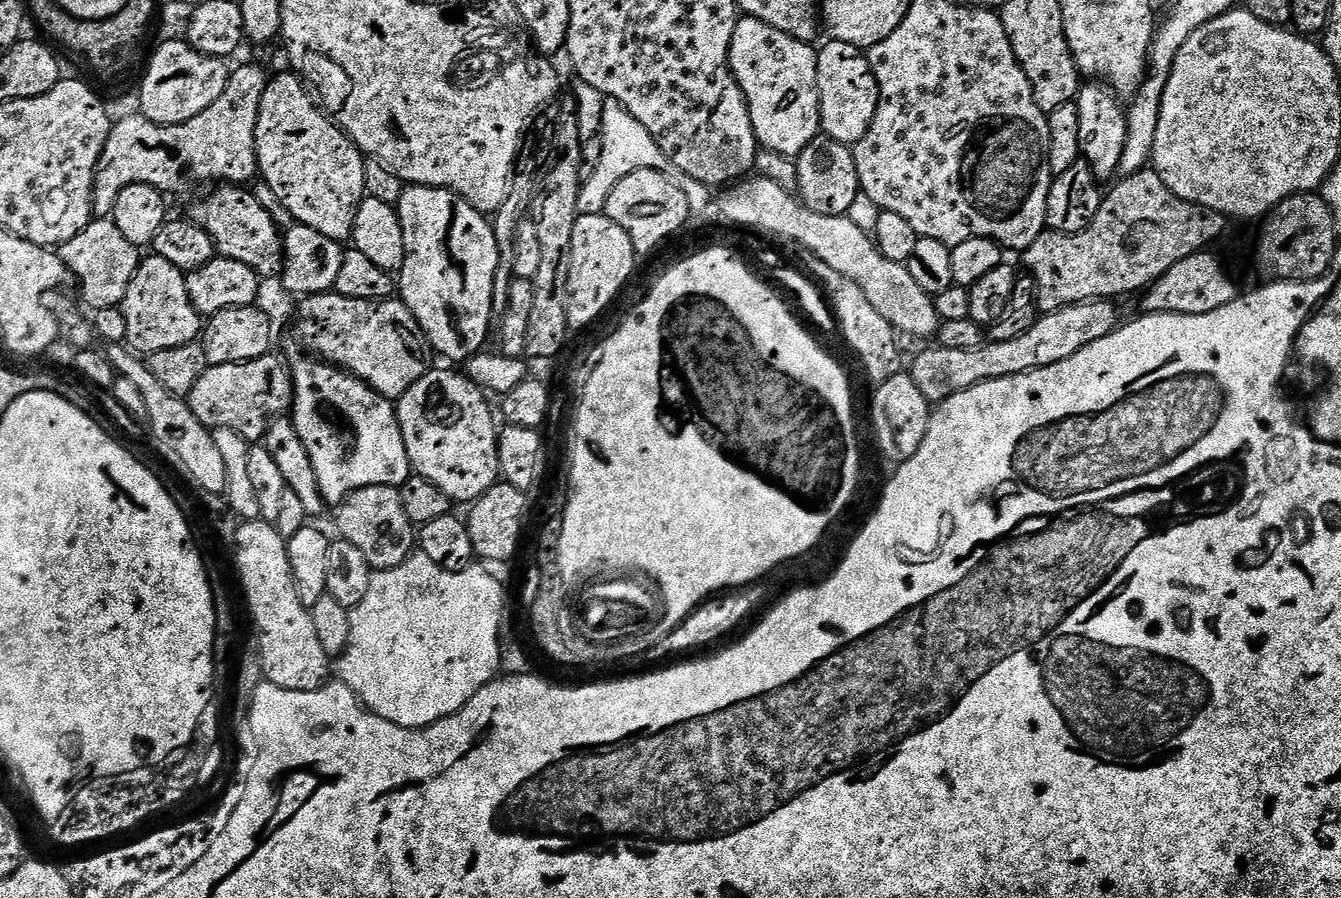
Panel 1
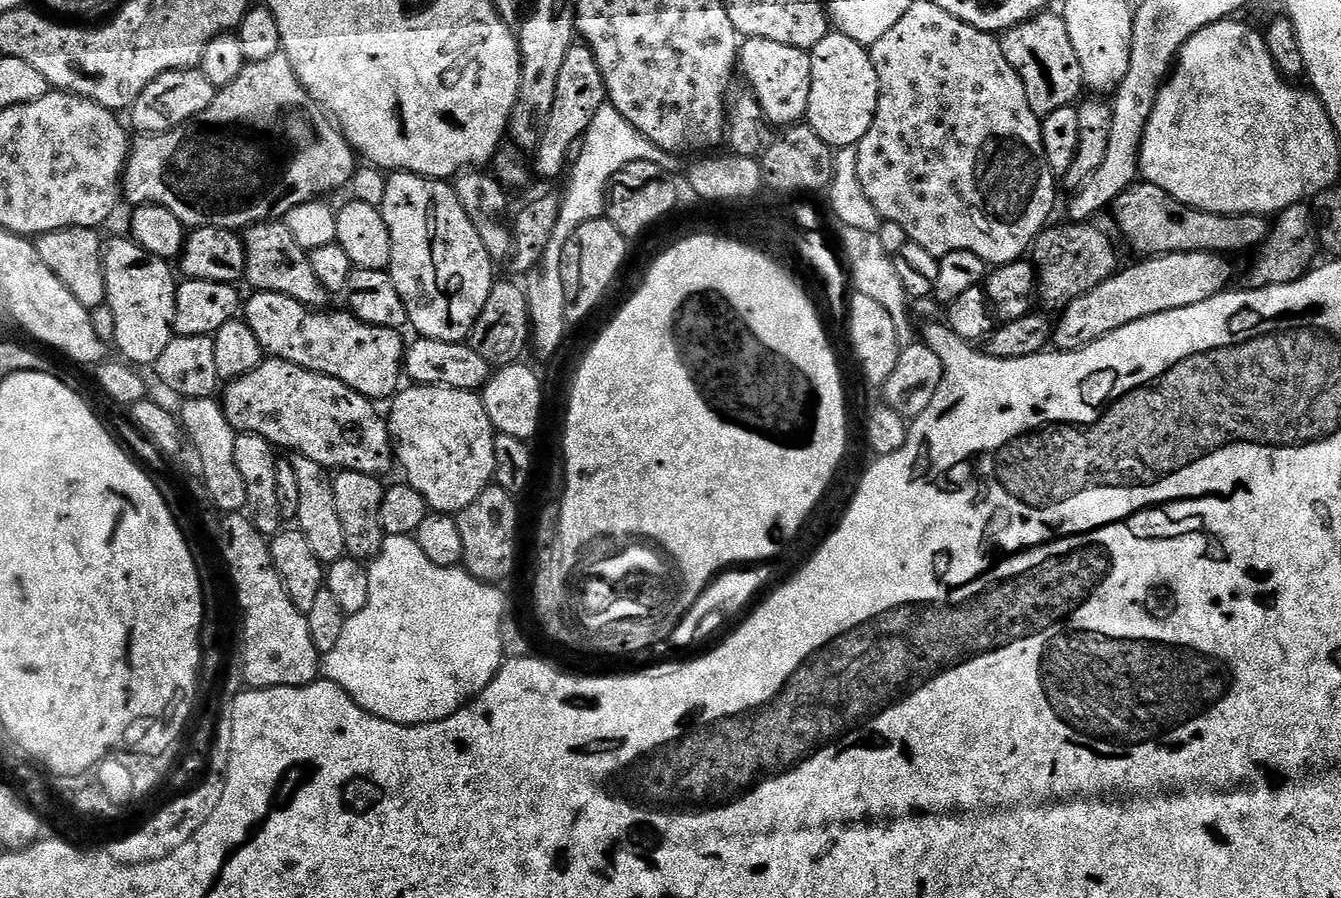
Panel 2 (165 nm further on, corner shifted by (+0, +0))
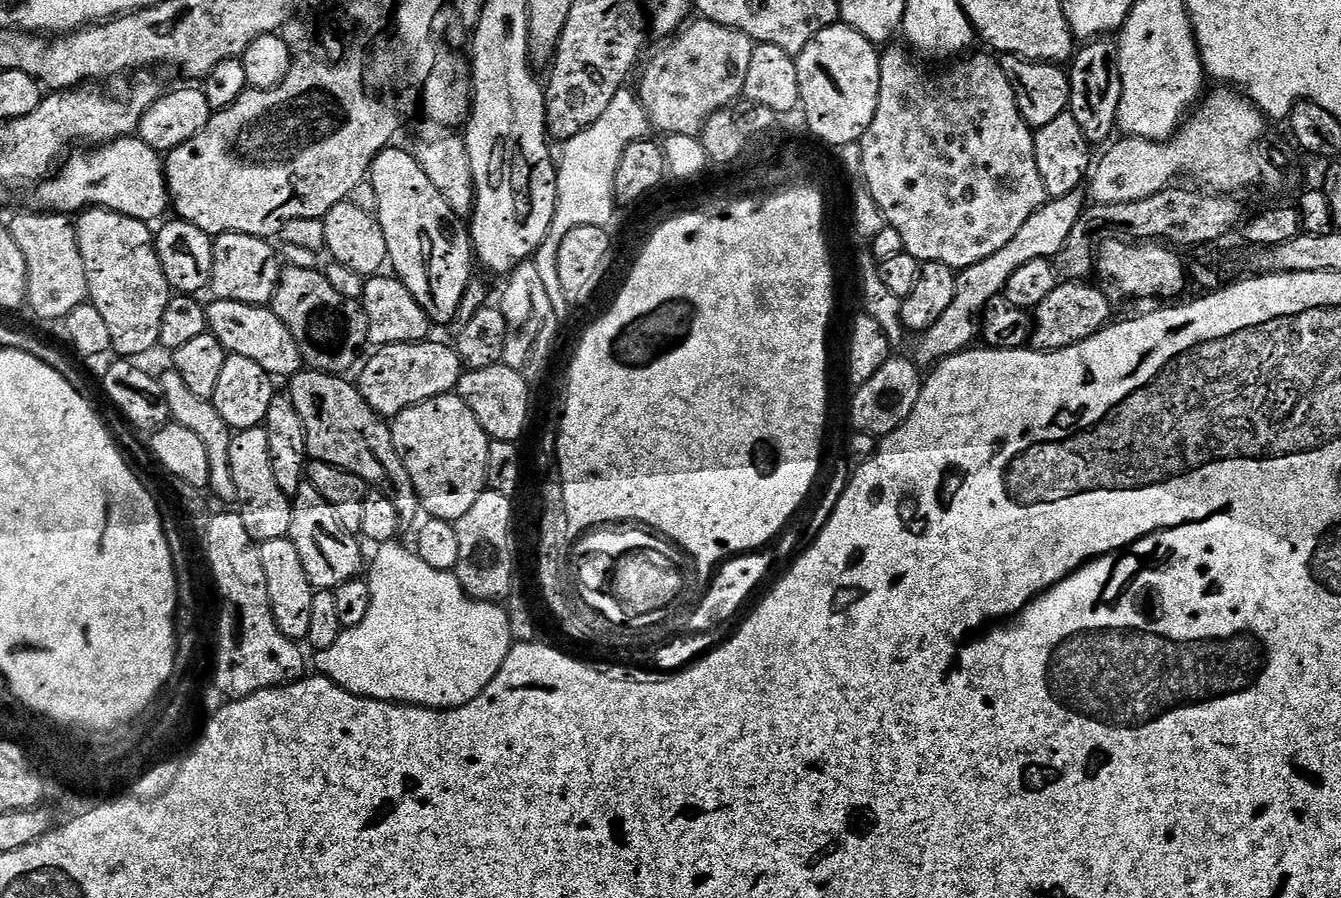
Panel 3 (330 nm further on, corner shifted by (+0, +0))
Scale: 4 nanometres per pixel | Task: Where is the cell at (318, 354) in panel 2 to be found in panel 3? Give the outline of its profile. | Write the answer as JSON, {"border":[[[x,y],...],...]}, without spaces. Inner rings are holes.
{"border":[[[213,299],[211,303],[207,305],[208,331],[212,333],[214,338],[218,338],[218,342],[222,342],[222,346],[229,354],[250,358],[253,362],[258,362],[258,366],[262,366],[262,370],[266,370],[273,378],[279,378],[279,376],[291,378],[301,371],[300,347],[296,345],[290,330],[286,330],[286,326],[279,320],[278,314],[273,312],[271,307],[263,304],[234,302],[233,300]]]}

